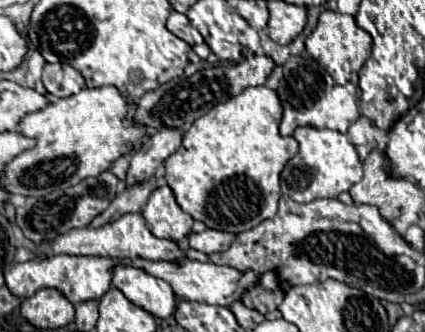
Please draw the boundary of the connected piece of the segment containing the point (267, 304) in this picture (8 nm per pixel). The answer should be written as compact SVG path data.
M256 284L254 290L250 290L248 294L244 294L242 302L244 302L248 308L254 308L254 310L266 314L266 312L274 310L274 308L282 302L282 298L284 298L284 292L282 292L280 288L274 290L274 292L266 292L260 284Z

